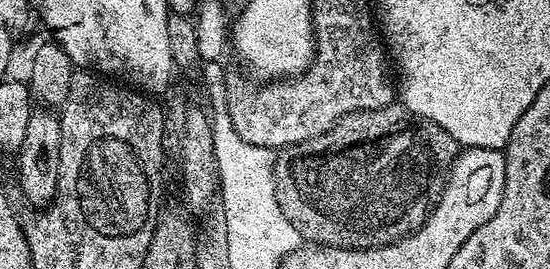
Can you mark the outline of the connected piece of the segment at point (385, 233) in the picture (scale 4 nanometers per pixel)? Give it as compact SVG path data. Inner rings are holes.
M403 105L360 110L345 114L319 136L284 147L276 155L275 196L283 216L295 224L306 243L337 246L340 250L376 250L414 234L425 223L441 197L458 153L459 143L439 124L417 117Z

